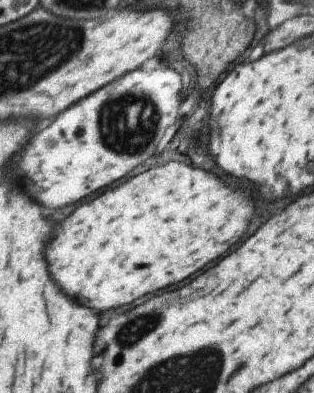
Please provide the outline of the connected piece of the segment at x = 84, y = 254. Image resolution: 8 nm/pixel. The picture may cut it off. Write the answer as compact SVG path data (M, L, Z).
M170 161L162 167L154 167L150 171L144 171L140 175L134 175L130 177L128 181L120 183L118 187L112 187L112 189L106 189L104 193L100 193L98 197L94 197L92 201L88 203L82 203L58 229L56 229L56 235L52 239L52 243L48 245L48 269L54 277L54 281L60 285L60 289L72 297L72 299L80 299L80 303L88 303L88 307L96 309L96 311L106 311L106 309L112 309L112 307L122 307L122 305L130 305L132 301L148 295L148 293L156 293L156 291L162 291L162 289L168 289L170 285L178 285L182 283L184 279L192 277L194 273L198 273L200 269L204 269L208 263L220 259L226 251L230 251L242 237L242 233L246 233L246 229L250 227L252 223L252 215L254 215L254 199L250 197L248 191L244 191L242 187L236 187L232 185L228 189L228 183L224 183L220 177L204 171L204 169L198 169L198 167L190 167L190 165L184 165L184 163L178 163L178 161Z

